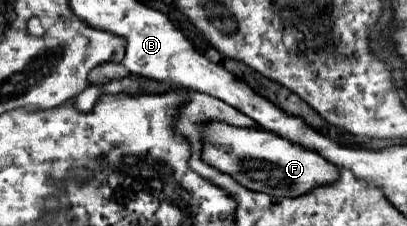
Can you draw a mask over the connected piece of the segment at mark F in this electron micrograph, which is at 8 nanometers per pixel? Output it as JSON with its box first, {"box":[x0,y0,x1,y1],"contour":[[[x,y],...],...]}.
{"box":[203,123,339,197],"contour":[[[207,123],[203,137],[205,163],[217,167],[223,173],[229,173],[251,191],[261,191],[273,197],[297,197],[309,193],[309,189],[331,185],[339,179],[337,167],[333,167],[321,155],[297,147],[295,143],[269,131],[239,129],[225,123]]]}

